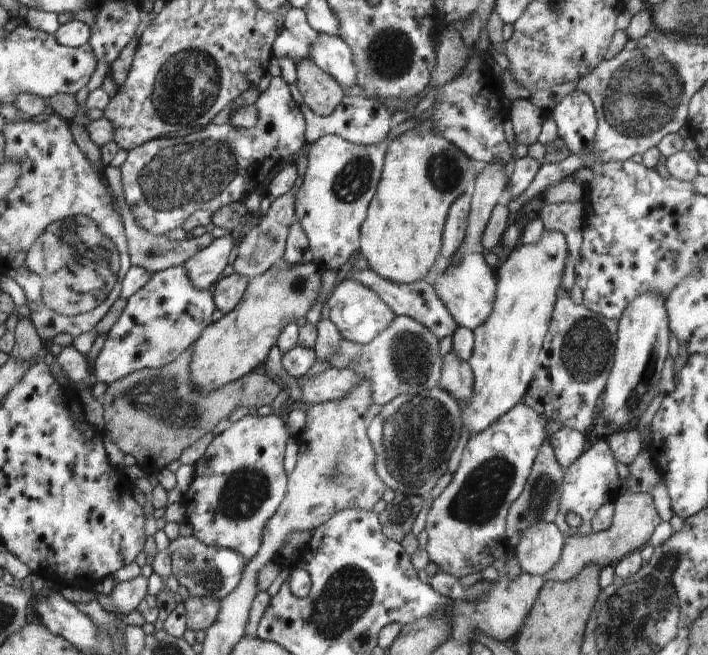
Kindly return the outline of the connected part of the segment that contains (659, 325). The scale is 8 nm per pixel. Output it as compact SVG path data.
M642 293L627 306L623 317L618 320L618 344L615 345L615 368L602 402L602 414L610 427L625 428L632 420L640 418L650 402L660 392L660 372L668 356L670 329L664 308L664 296Z

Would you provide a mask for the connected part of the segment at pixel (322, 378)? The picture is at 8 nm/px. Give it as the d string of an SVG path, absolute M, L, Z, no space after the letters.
M332 366L316 378L310 378L302 386L302 401L306 404L336 402L346 398L358 384L361 378L352 369L342 369Z

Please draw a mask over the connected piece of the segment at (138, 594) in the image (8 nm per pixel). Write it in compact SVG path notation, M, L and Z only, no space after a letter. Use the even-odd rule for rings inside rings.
M139 575L131 580L115 582L108 596L120 614L130 614L139 608L147 596L147 578Z

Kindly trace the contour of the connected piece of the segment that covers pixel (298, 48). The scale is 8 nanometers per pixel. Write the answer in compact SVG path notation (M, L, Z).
M290 7L282 30L274 44L276 60L288 56L294 62L300 62L310 57L312 45L319 33L308 22L304 9Z

